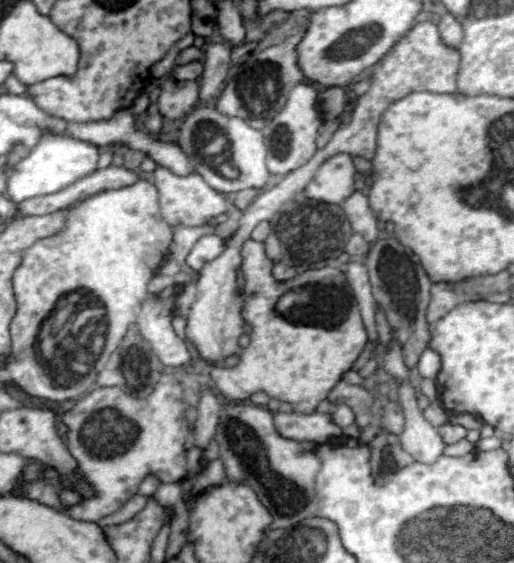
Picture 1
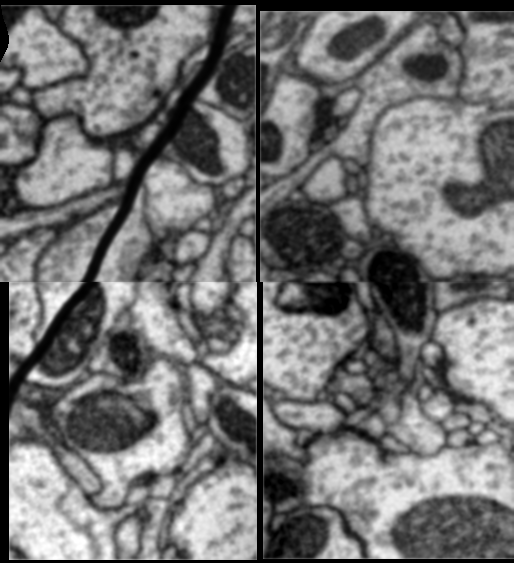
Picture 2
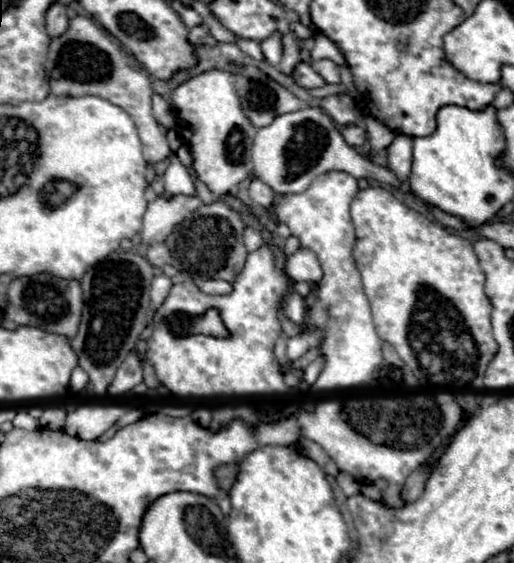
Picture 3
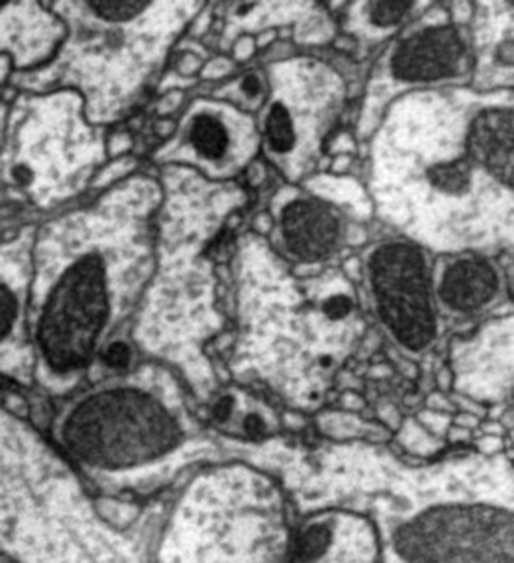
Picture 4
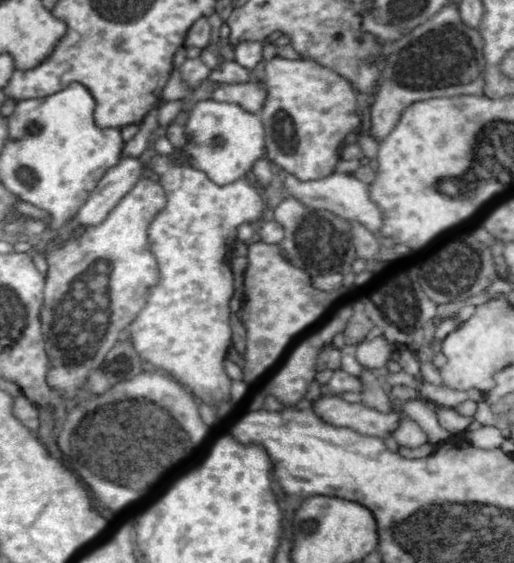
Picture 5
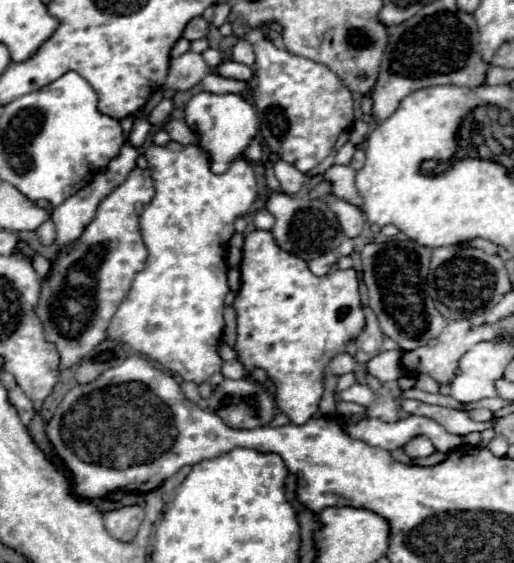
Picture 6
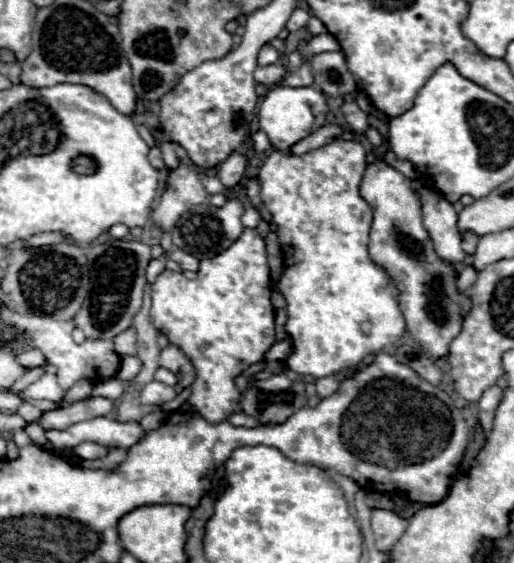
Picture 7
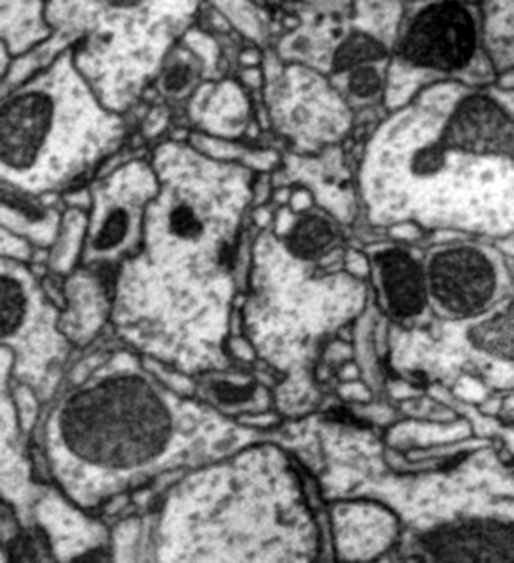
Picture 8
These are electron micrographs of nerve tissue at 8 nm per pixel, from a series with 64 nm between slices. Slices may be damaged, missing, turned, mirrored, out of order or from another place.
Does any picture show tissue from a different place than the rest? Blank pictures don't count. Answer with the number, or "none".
none

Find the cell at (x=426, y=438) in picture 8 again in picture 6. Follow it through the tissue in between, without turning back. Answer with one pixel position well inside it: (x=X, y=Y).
(x=377, y=433)

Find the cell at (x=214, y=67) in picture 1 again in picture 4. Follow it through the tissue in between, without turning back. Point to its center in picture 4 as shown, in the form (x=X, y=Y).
(x=275, y=1)

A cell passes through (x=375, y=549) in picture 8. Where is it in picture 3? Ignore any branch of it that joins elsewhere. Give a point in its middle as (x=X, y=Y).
(x=184, y=534)

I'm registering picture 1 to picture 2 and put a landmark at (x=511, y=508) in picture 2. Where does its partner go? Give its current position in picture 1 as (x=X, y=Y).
(x=509, y=514)

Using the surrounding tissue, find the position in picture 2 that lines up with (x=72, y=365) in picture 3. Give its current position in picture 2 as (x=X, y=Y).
(x=442, y=337)

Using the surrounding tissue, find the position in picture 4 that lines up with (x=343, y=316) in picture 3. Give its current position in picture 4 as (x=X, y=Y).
(x=171, y=294)

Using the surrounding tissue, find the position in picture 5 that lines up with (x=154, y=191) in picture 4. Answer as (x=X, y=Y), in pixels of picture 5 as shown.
(x=161, y=199)

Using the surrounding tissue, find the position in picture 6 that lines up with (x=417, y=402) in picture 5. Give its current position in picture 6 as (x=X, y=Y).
(x=426, y=413)

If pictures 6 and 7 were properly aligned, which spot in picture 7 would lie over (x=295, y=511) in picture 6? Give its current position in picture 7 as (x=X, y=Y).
(x=218, y=511)

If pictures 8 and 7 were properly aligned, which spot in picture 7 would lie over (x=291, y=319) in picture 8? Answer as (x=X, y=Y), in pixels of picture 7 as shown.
(x=222, y=319)

